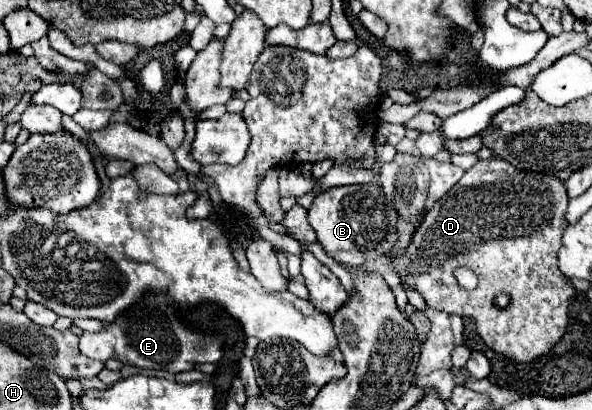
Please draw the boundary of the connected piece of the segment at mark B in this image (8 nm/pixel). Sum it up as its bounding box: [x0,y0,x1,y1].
[309,183,399,267]

